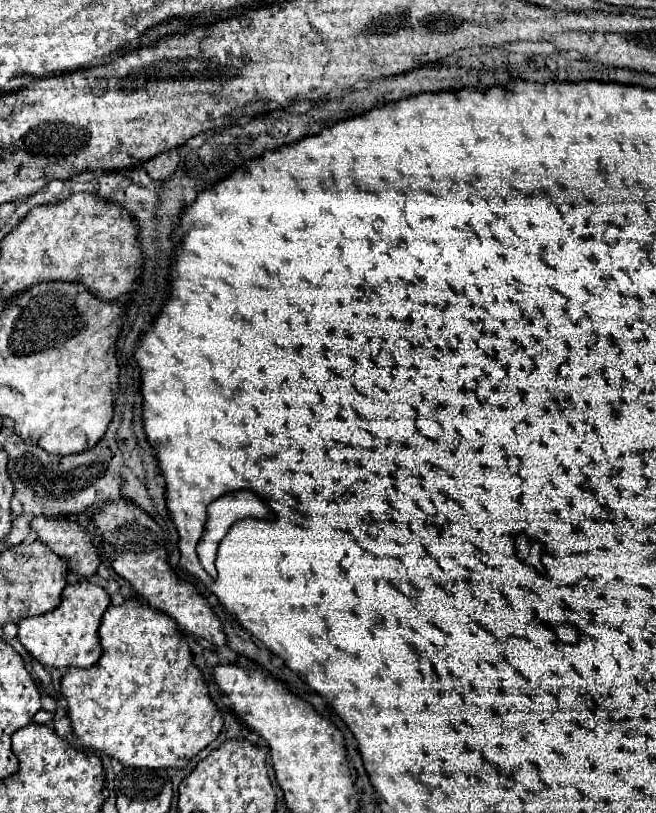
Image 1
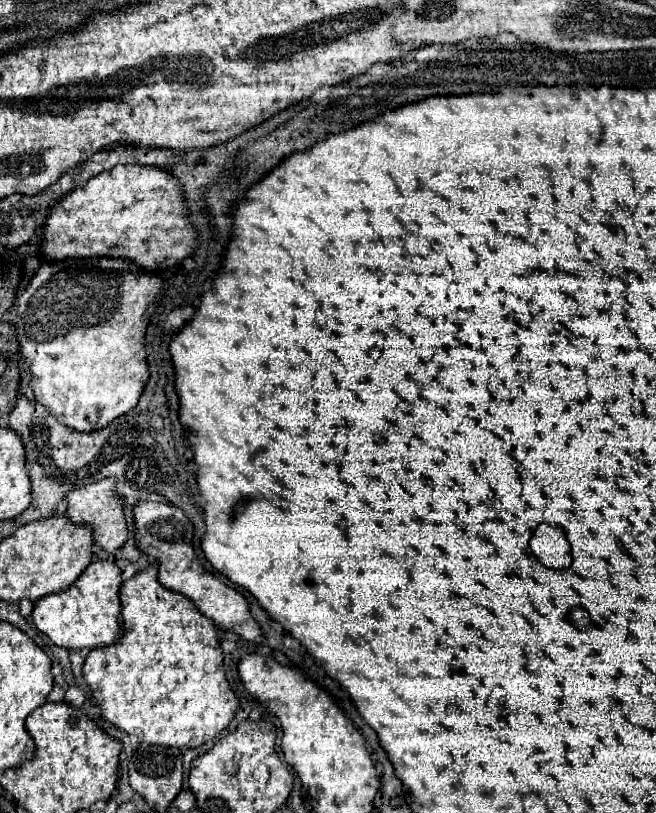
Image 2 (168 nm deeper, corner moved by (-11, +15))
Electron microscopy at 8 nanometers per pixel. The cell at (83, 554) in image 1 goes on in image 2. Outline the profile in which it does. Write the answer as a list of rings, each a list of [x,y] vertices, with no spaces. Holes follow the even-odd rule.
[[[104,478],[94,484],[72,490],[66,496],[66,500],[68,500],[68,510],[66,510],[68,518],[76,524],[90,524],[94,528],[96,544],[102,546],[102,550],[114,552],[114,550],[122,548],[122,544],[128,540],[130,532],[128,532],[126,516],[124,516],[122,498],[118,496],[118,490],[116,490],[116,478]]]

